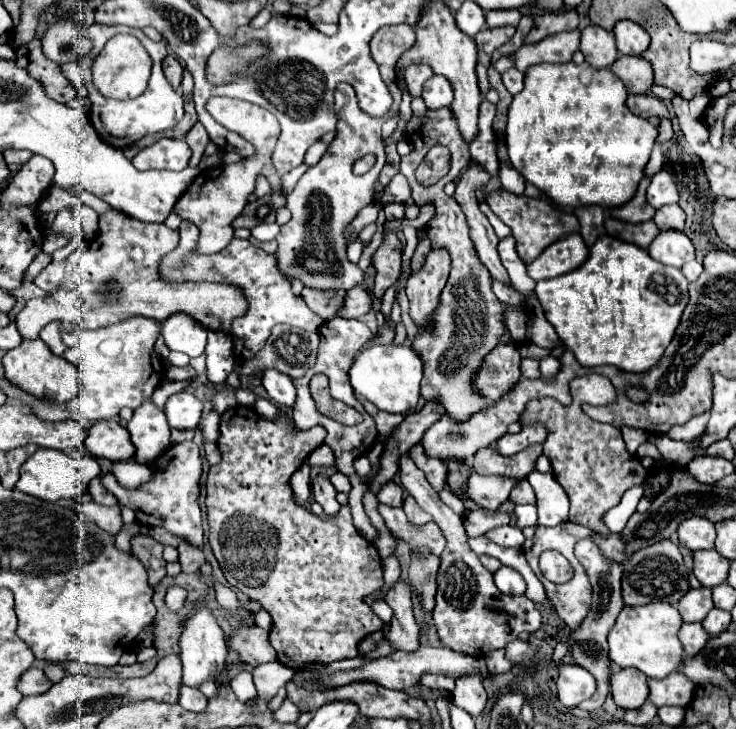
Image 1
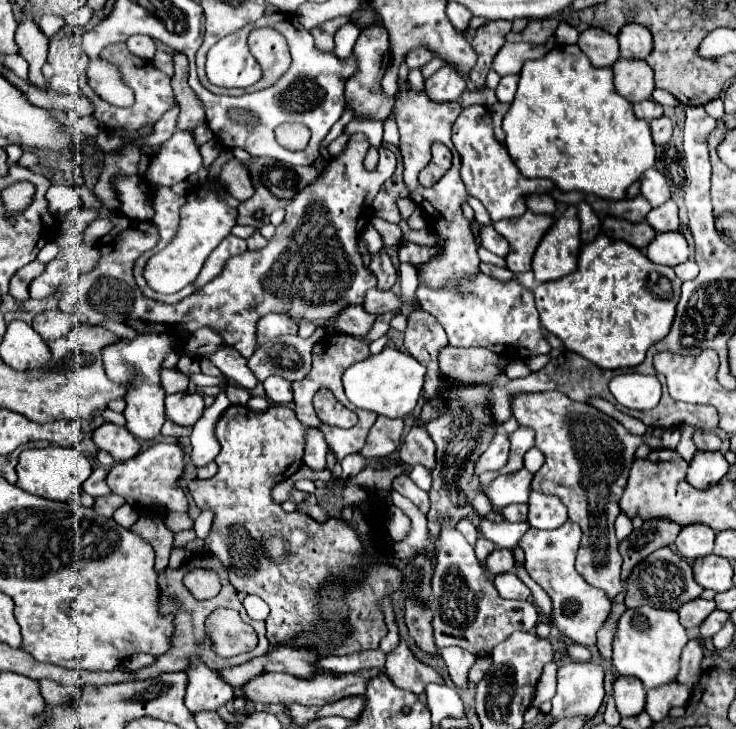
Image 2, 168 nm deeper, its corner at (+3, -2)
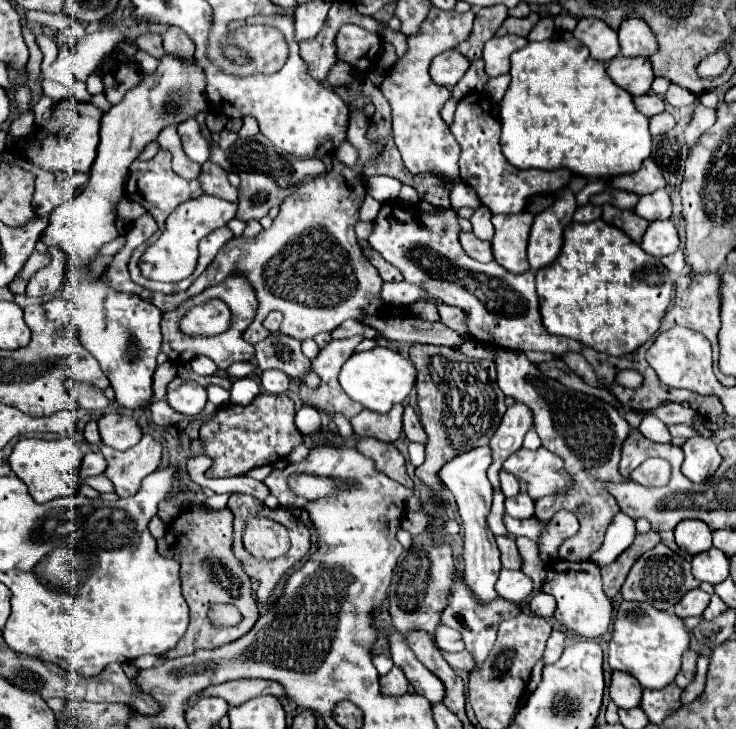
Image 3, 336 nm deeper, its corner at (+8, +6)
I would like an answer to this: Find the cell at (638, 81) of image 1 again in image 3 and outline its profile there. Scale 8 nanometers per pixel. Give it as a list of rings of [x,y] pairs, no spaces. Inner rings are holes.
[[[619,54],[607,64],[607,74],[617,86],[625,88],[633,96],[641,96],[651,90],[653,70],[649,58],[625,58]]]

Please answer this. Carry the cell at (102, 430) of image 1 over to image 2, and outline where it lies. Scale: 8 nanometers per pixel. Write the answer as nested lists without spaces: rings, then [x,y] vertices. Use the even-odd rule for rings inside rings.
[[[104,422],[100,428],[94,430],[94,444],[112,454],[116,462],[124,462],[134,458],[140,452],[138,440],[124,428],[110,422]]]

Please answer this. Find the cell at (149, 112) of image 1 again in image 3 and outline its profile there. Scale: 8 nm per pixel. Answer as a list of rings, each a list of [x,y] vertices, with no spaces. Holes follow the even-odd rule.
[[[115,52],[103,56],[99,66],[95,68],[95,74],[101,76],[105,86],[103,94],[111,102],[111,106],[119,104],[125,92],[143,80],[141,66],[135,60],[117,60]]]

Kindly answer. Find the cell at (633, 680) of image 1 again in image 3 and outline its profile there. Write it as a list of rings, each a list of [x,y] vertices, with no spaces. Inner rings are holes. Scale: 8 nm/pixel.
[[[613,672],[609,696],[619,708],[635,708],[641,702],[641,684],[627,672]]]

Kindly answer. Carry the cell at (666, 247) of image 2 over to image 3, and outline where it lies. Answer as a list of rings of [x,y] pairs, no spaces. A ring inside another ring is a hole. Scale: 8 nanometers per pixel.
[[[671,220],[651,222],[641,240],[641,248],[655,258],[673,254],[679,248],[679,234],[675,224]]]

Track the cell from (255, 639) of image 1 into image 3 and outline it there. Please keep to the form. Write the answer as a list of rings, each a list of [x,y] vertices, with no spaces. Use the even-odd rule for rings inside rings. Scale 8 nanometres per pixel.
[[[193,502],[171,522],[165,538],[157,546],[161,556],[175,558],[181,564],[181,590],[191,612],[191,622],[187,632],[183,634],[179,644],[167,652],[165,660],[177,656],[189,656],[201,648],[211,650],[235,642],[241,636],[245,636],[259,620],[259,606],[251,598],[251,580],[241,570],[241,564],[231,552],[231,532],[233,532],[231,524],[233,516],[227,508],[221,512],[207,512],[199,508],[199,502]],[[213,602],[235,604],[243,614],[243,622],[237,628],[213,628],[207,618],[209,604]]]

